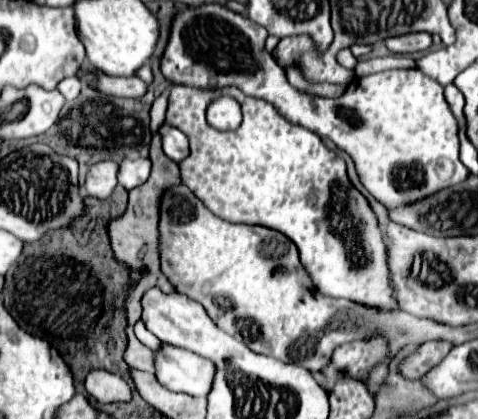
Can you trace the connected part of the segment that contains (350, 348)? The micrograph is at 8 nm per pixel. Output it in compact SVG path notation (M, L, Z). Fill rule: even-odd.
M375 335L363 341L353 341L337 347L331 355L329 365L321 369L325 391L335 387L335 381L343 377L365 379L367 373L381 365L389 357L389 341L383 335Z

